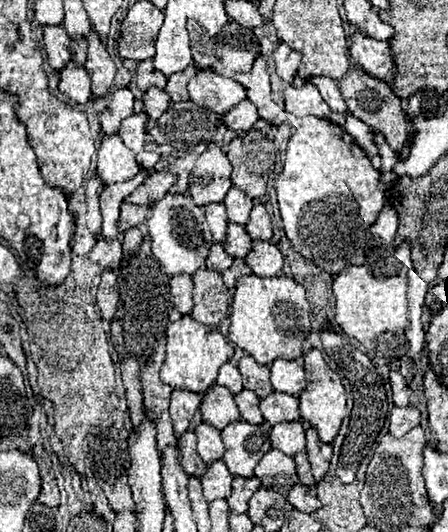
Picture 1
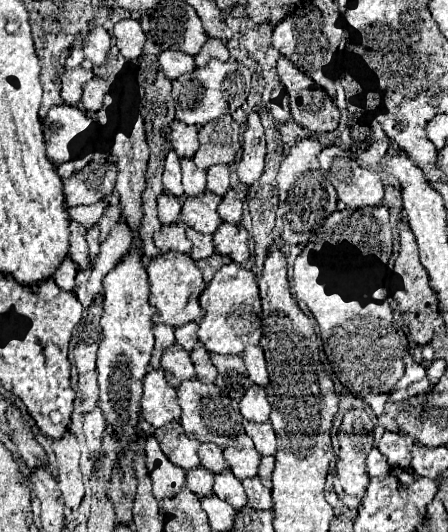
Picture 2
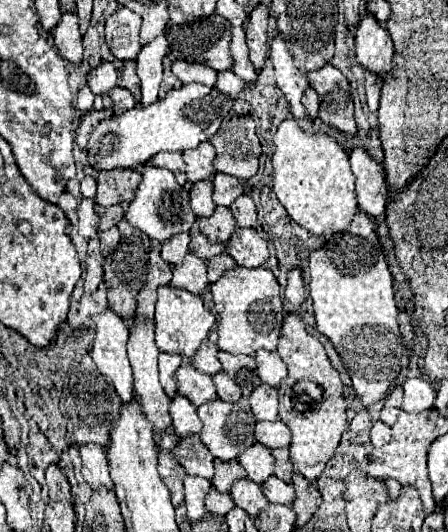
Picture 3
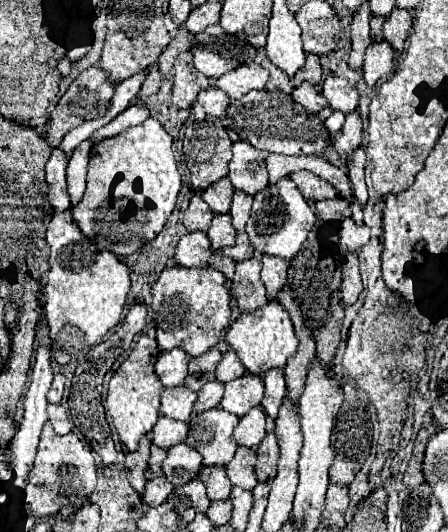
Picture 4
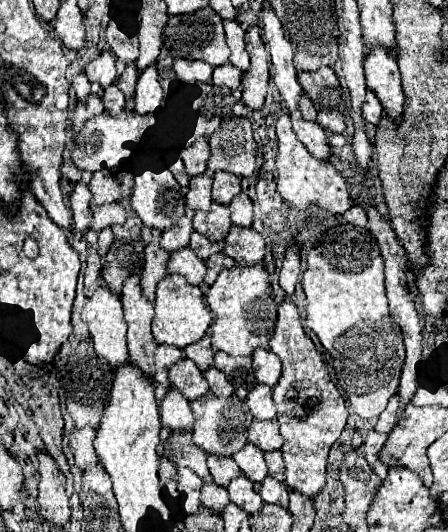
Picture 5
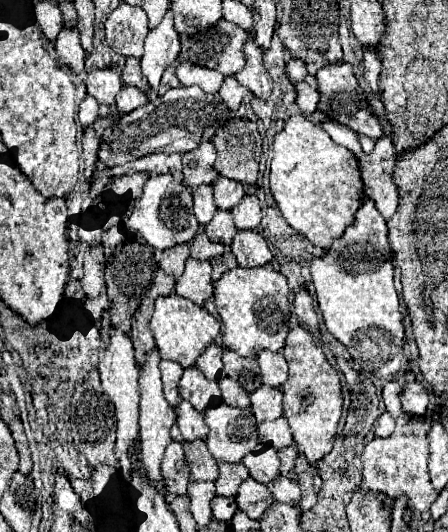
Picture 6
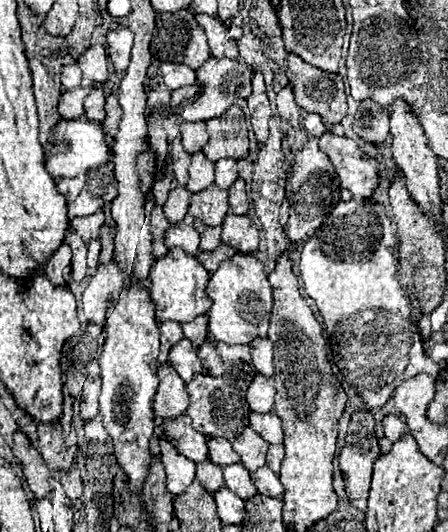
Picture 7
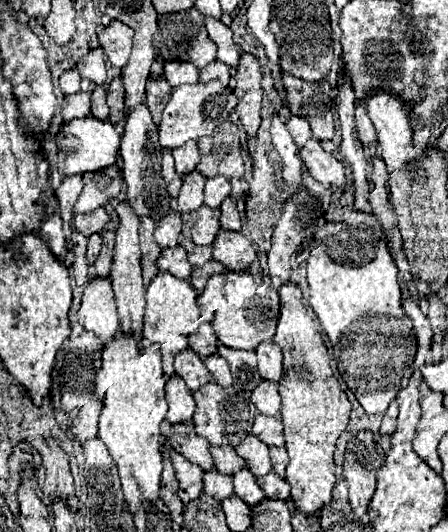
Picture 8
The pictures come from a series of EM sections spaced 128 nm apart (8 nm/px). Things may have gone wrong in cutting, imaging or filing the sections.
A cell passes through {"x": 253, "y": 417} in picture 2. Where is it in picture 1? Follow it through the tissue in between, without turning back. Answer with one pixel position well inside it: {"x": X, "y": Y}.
{"x": 279, "y": 408}

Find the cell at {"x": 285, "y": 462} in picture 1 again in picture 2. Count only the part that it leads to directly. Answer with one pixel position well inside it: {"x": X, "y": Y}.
{"x": 241, "y": 454}

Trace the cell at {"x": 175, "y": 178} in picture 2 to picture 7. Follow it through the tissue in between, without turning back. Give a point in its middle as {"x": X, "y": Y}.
{"x": 181, "y": 158}

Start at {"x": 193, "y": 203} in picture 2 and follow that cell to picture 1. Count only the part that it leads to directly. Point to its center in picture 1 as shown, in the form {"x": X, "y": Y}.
{"x": 239, "y": 244}

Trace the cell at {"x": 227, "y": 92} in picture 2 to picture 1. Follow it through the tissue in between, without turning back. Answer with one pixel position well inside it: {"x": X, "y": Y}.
{"x": 186, "y": 125}

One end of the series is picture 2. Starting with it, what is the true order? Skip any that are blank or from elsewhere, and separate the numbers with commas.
2, 7, 8, 5, 3, 6, 4, 1

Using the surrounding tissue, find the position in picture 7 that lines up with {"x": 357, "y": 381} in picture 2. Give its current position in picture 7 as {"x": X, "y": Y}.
{"x": 361, "y": 371}

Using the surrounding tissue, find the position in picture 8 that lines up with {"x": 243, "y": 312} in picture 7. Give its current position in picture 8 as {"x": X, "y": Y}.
{"x": 246, "y": 316}

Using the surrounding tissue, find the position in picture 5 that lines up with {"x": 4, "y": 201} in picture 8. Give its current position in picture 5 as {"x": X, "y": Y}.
{"x": 11, "y": 195}

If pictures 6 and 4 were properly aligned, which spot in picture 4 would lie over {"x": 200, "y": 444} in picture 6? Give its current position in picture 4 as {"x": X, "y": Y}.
{"x": 247, "y": 444}

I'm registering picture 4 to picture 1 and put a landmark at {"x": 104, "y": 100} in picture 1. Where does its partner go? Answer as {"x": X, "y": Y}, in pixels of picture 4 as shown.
{"x": 351, "y": 92}

